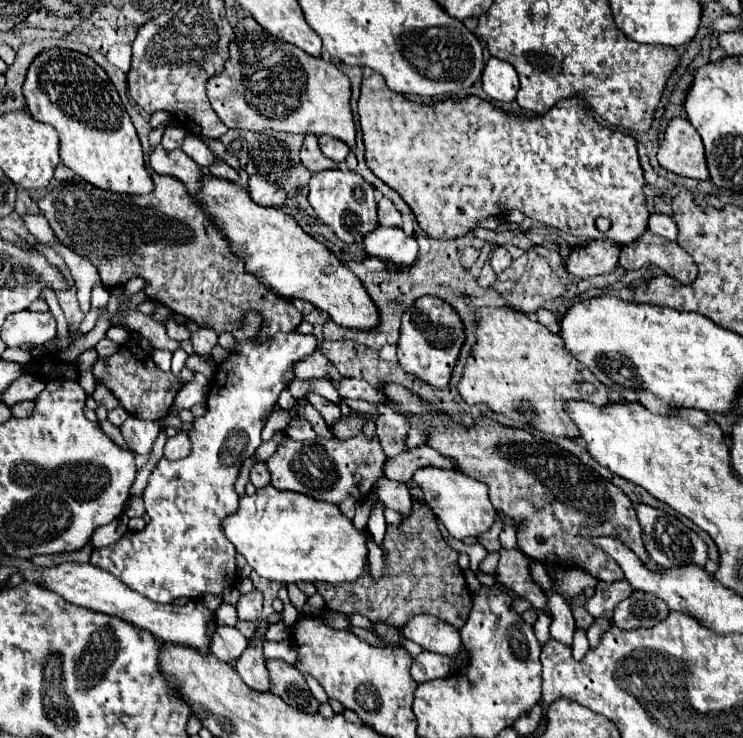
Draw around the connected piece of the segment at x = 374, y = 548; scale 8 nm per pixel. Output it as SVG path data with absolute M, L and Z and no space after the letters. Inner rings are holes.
M367 530L367 546L369 546L369 566L371 566L371 574L375 580L381 578L381 570L383 570L383 552L381 548L375 544L371 532Z

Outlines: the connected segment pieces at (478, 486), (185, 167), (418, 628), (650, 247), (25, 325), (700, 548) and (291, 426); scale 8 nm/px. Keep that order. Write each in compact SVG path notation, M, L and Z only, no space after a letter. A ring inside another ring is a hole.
M421 468L413 480L421 486L425 492L427 504L431 512L443 522L447 532L457 538L457 536L479 536L481 532L487 532L491 524L495 522L493 516L493 504L489 502L487 486L479 480L469 478L463 472L457 470L439 470L439 468Z
M161 144L151 148L149 164L157 174L171 174L171 176L179 178L187 186L189 194L199 192L199 186L201 186L199 178L203 178L207 174L203 168L193 164L193 160L183 150L177 148L177 150L167 152Z
M431 614L413 616L413 620L407 620L407 626L403 626L401 632L405 638L417 642L425 650L445 656L453 656L463 646L459 630Z
M649 230L635 244L621 248L619 264L625 270L639 270L647 264L657 264L665 274L673 276L681 284L691 284L697 276L695 262L677 242L663 240Z
M29 310L15 312L7 316L1 328L1 338L7 346L43 346L45 342L55 338L55 318L51 314L39 314Z
M639 504L637 506L637 516L643 528L643 542L645 548L651 556L651 560L663 568L679 568L683 564L695 564L695 566L705 566L707 562L707 546L705 542L699 538L699 534L695 534L691 528L687 528L681 520L677 520L675 516L665 514L663 510L651 508L647 504Z
M303 418L291 420L291 422L287 424L287 428L285 428L285 434L287 434L289 438L295 438L295 440L300 441L313 441L317 437L311 424L309 424L307 420L303 420Z

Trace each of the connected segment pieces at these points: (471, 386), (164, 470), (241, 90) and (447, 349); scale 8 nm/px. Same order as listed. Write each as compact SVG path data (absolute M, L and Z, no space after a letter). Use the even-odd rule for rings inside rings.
M479 308L477 312L479 342L457 386L459 396L467 404L485 404L489 410L515 422L529 424L539 432L579 438L579 430L565 414L563 404L569 400L583 400L595 406L607 406L607 386L563 348L563 340L557 334L551 334L531 316L513 308Z
M245 312L241 318L241 326L235 330L235 350L227 356L225 362L217 366L215 382L211 386L207 398L207 412L201 418L193 420L191 436L191 454L183 460L168 461L165 457L149 476L149 484L143 490L145 508L149 514L149 522L141 532L125 532L123 538L107 548L97 548L91 554L91 564L115 574L123 580L131 590L143 594L151 602L169 604L175 598L201 598L203 594L221 594L225 588L235 586L235 546L225 538L221 528L223 516L229 516L237 510L239 496L233 488L235 478L239 474L241 464L253 456L257 446L261 444L261 430L267 418L273 412L273 406L279 400L279 394L289 388L295 380L293 366L295 362L311 356L317 350L317 338L313 334L299 332L282 333L267 336L259 342L261 336L262 316L259 312Z
M251 16L239 20L233 28L233 40L229 44L229 60L221 74L211 76L207 82L207 96L227 128L263 132L277 130L287 134L313 134L313 136L331 136L343 140L349 148L355 148L355 122L349 106L351 82L349 78L333 64L323 58L309 56L307 52L279 40L277 36L267 34Z
M421 296L411 304L411 310L403 314L401 338L397 346L399 364L407 372L415 374L419 380L435 388L445 388L457 364L463 342L465 342L465 328L455 308L449 308L445 300L439 300L435 296Z

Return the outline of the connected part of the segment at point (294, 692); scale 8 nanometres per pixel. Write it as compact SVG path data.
M267 660L267 672L271 678L271 692L279 698L287 700L287 704L295 706L301 712L317 712L319 702L311 696L307 688L305 676L291 664L283 664L283 660Z

